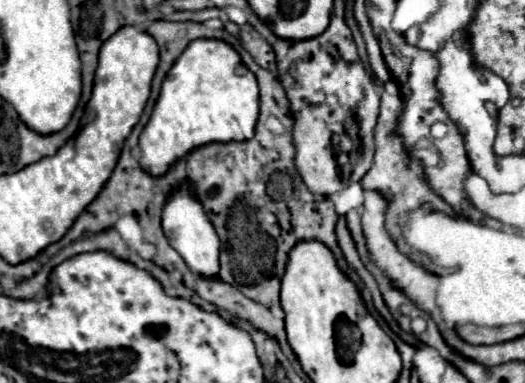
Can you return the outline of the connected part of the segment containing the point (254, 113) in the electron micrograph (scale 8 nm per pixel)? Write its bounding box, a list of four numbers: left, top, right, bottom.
[139,40,259,176]

